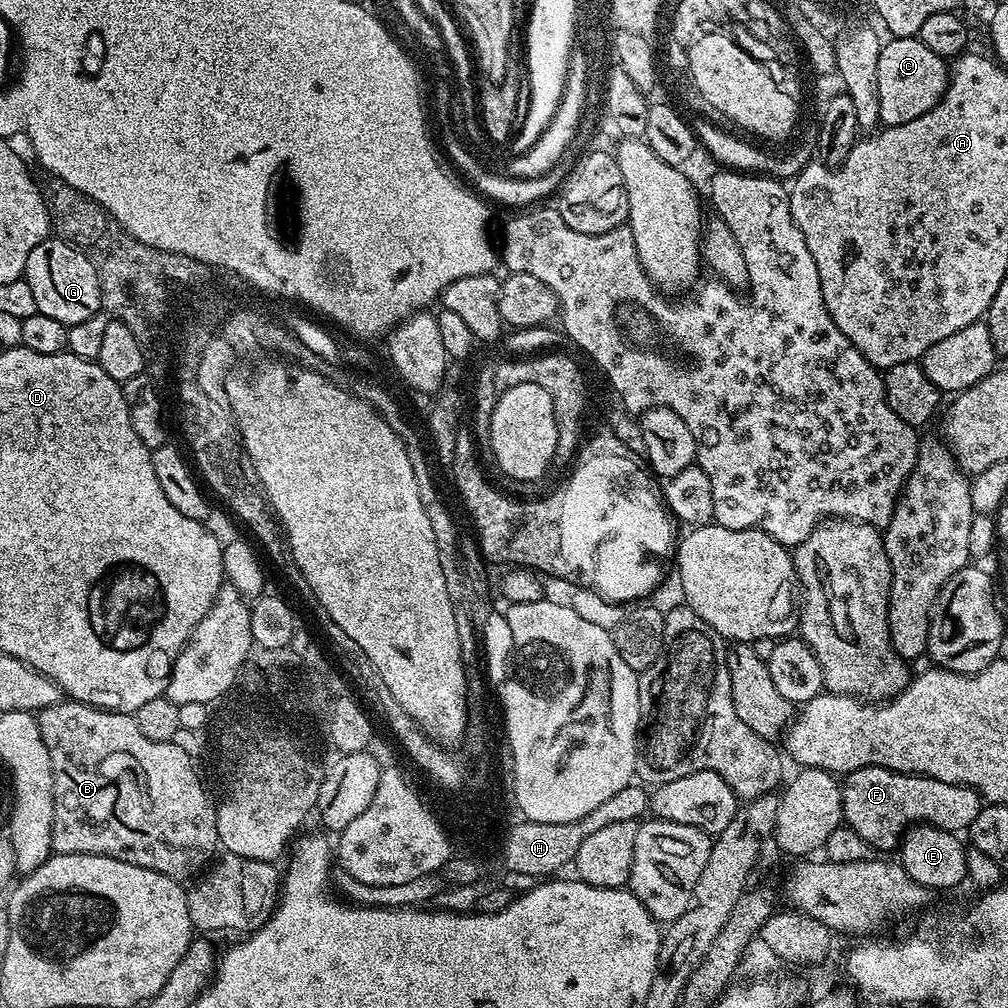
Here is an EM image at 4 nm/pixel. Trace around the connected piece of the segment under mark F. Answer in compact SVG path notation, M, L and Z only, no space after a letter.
M859 768L847 773L843 777L840 789L842 796L842 810L844 811L843 823L849 828L858 830L862 838L880 854L888 854L901 843L902 837L909 828L923 822L932 824L941 832L953 834L963 833L978 818L982 807L982 797L973 788L964 784L951 784L950 782L938 782L929 776L913 776L907 772L891 772L888 768Z

